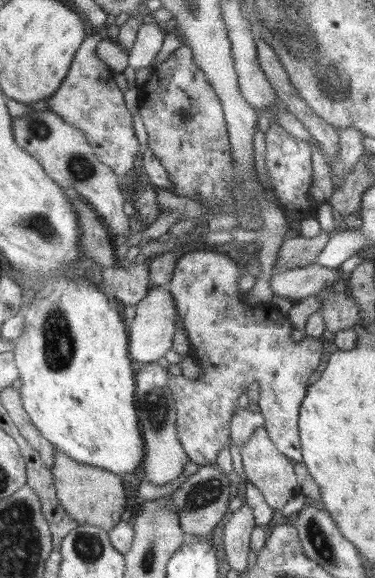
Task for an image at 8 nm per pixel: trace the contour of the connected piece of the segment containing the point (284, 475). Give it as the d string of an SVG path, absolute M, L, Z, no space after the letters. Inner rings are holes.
M258 427L244 445L239 447L246 479L262 493L265 502L274 510L282 509L288 500L297 495L299 483L294 471L295 462L280 453L274 442L268 437L266 428Z

